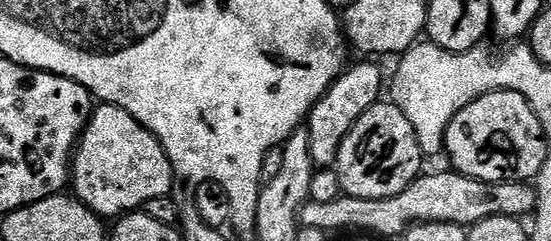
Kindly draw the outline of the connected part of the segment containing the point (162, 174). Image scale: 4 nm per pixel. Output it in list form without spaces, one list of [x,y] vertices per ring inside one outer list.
[[[101,103],[94,108],[93,116],[85,126],[85,132],[82,133],[71,158],[71,189],[77,200],[98,213],[102,219],[117,219],[124,214],[140,210],[151,199],[170,196],[171,163],[154,133],[147,131],[134,117],[127,115],[127,111]]]

